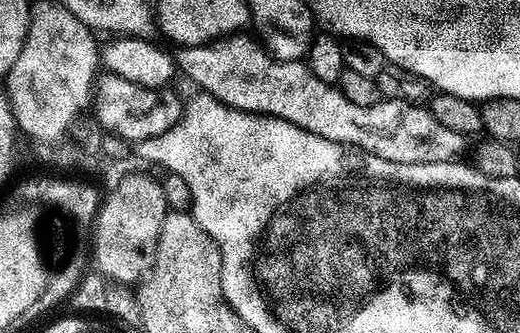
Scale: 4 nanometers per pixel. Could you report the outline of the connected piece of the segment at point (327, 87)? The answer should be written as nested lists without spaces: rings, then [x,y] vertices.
[[[238,33],[213,40],[203,46],[180,48],[175,55],[178,68],[187,75],[202,92],[213,95],[221,103],[237,111],[271,115],[277,119],[291,121],[316,136],[329,141],[357,147],[361,151],[381,157],[385,161],[400,164],[448,163],[460,158],[467,143],[466,136],[448,129],[434,117],[426,106],[419,103],[403,102],[401,99],[382,99],[375,105],[354,105],[343,97],[340,88],[323,82],[311,73],[304,60],[274,60],[264,46],[252,36]]]

